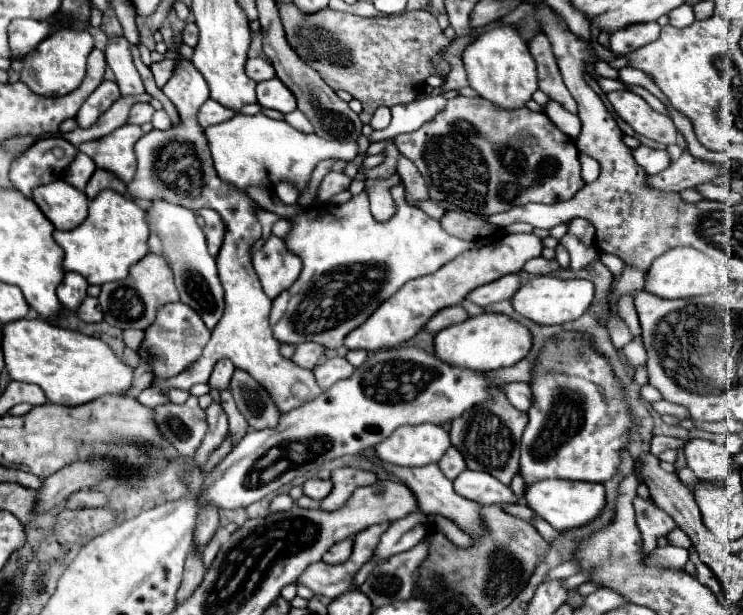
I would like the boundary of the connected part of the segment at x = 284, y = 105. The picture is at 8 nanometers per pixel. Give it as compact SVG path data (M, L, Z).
M271 78L257 84L257 102L265 108L273 108L283 114L293 112L297 108L293 92L279 78Z

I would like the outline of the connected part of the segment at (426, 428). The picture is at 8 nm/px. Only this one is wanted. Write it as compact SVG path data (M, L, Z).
M417 424L417 426L399 426L389 438L377 444L375 452L383 462L391 462L397 466L427 466L427 464L439 462L449 446L451 446L449 434L443 426Z

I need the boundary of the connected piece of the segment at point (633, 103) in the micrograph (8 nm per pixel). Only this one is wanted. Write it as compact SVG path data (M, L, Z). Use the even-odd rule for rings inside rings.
M629 90L607 94L613 110L625 120L637 134L651 138L663 146L675 144L675 124L669 116L655 112L641 96Z

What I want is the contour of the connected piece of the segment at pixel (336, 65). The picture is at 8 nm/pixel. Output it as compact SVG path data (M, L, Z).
M277 2L285 38L297 56L313 66L317 74L333 88L345 90L363 104L361 120L369 122L379 106L405 104L405 92L421 92L425 80L433 74L447 76L449 62L443 58L449 40L429 12L403 12L381 18L361 18L331 10L329 6L317 14L301 14L293 2L281 6Z

